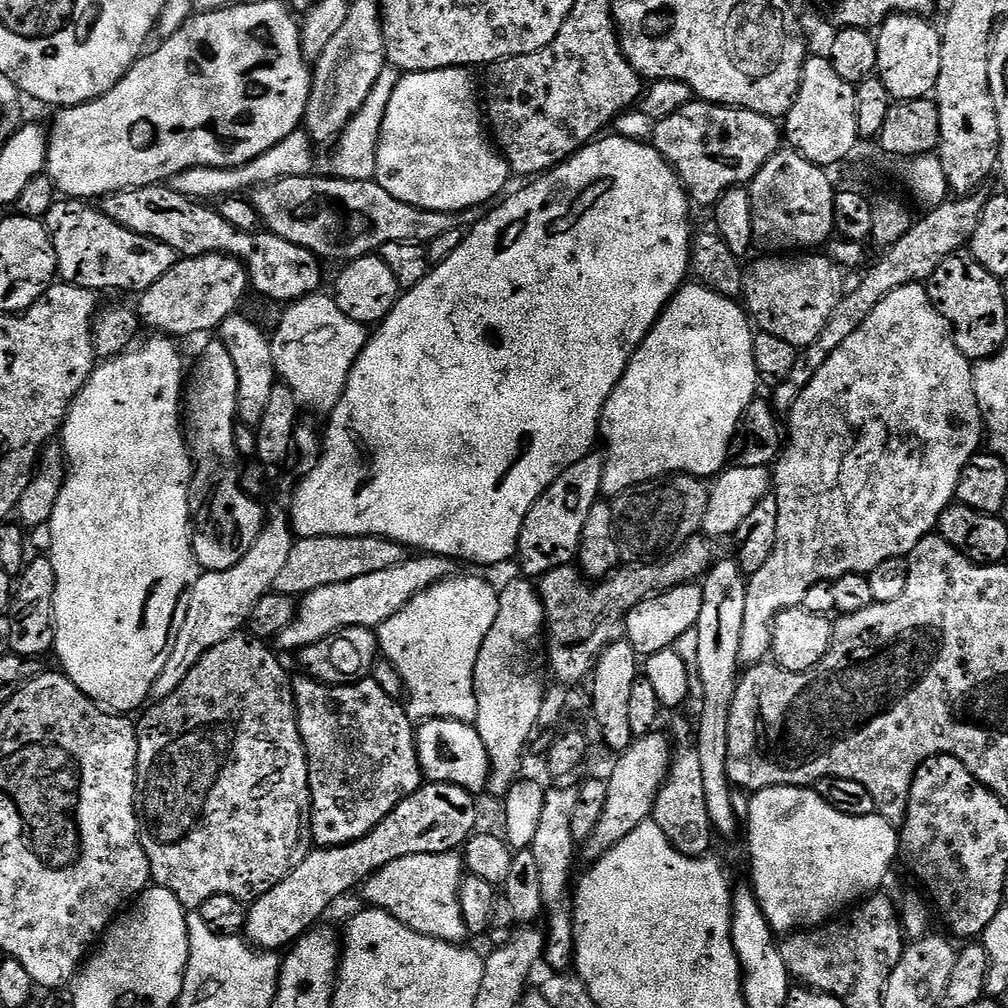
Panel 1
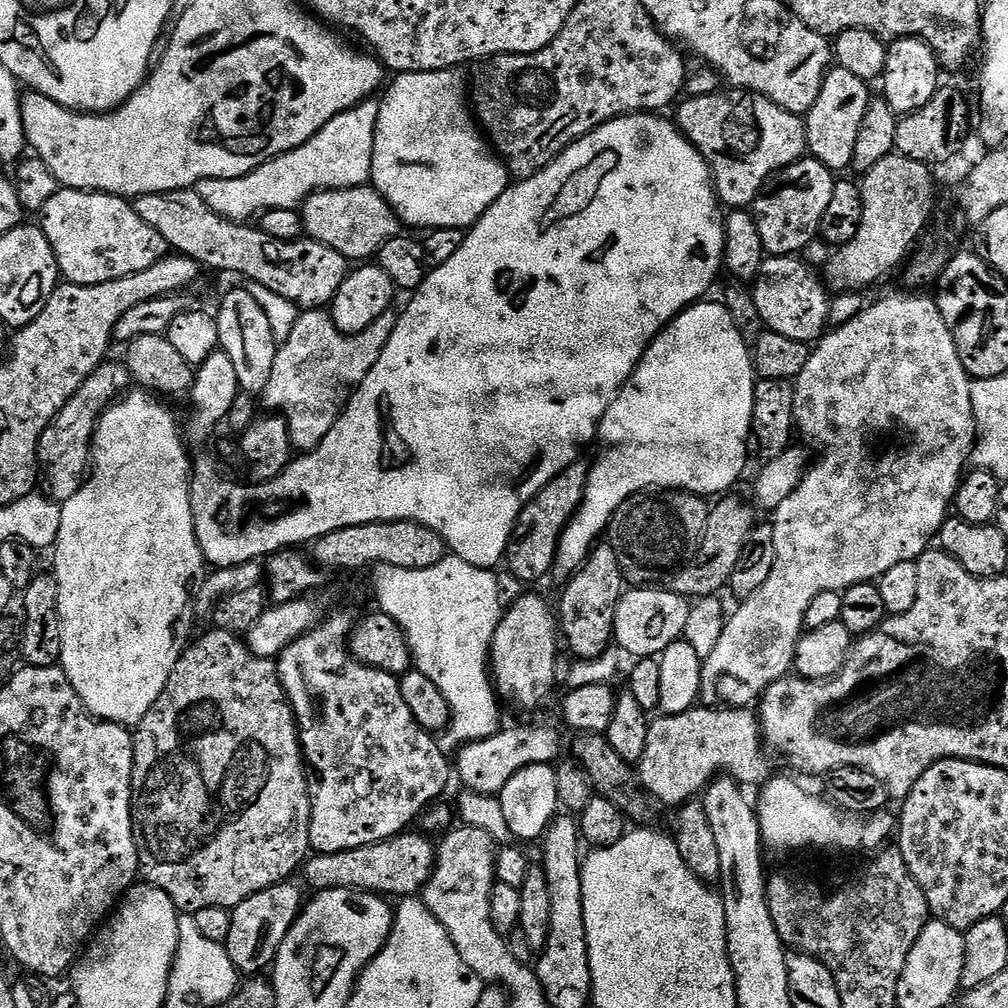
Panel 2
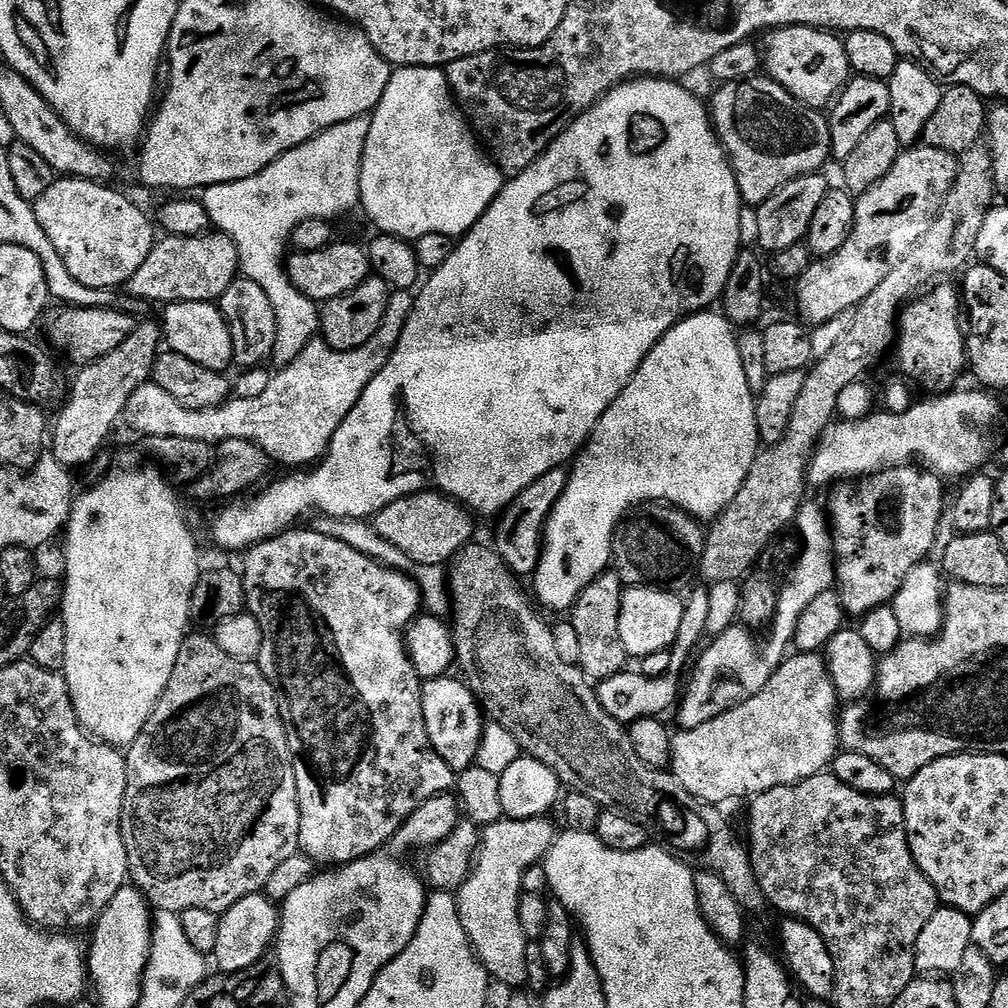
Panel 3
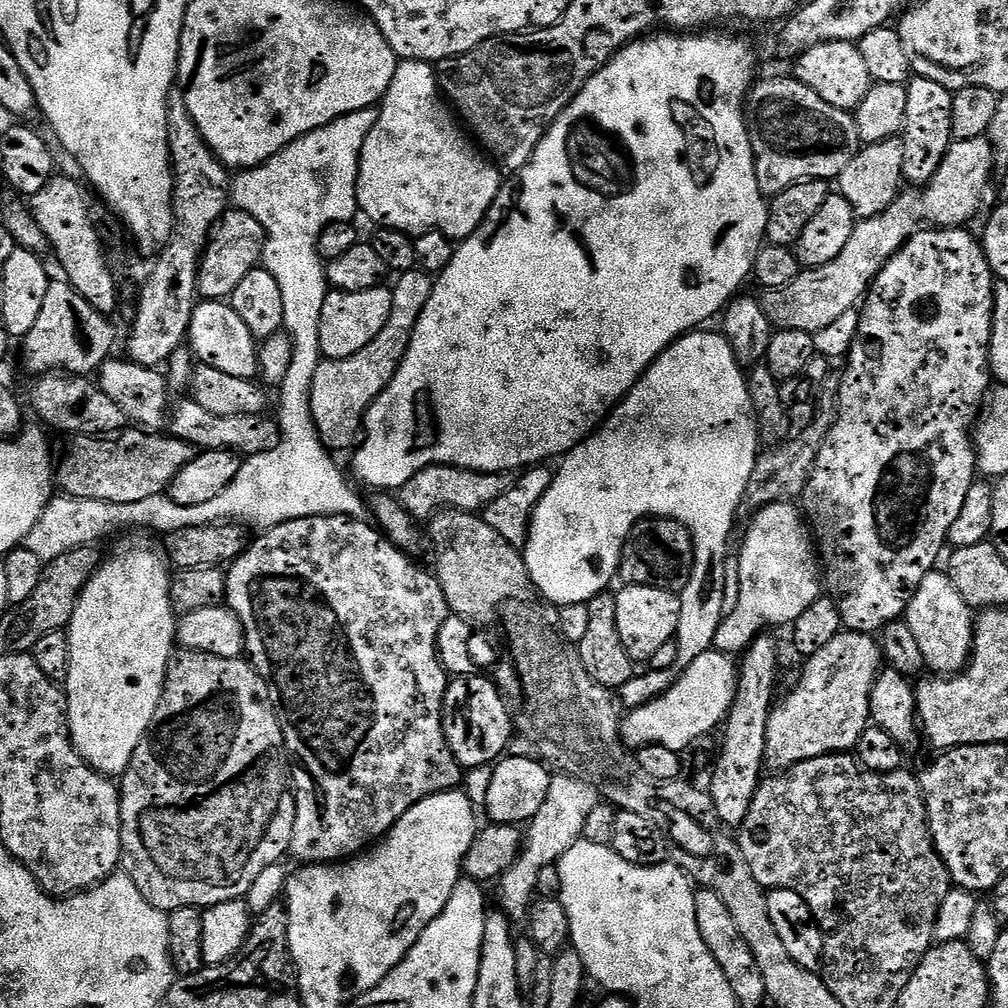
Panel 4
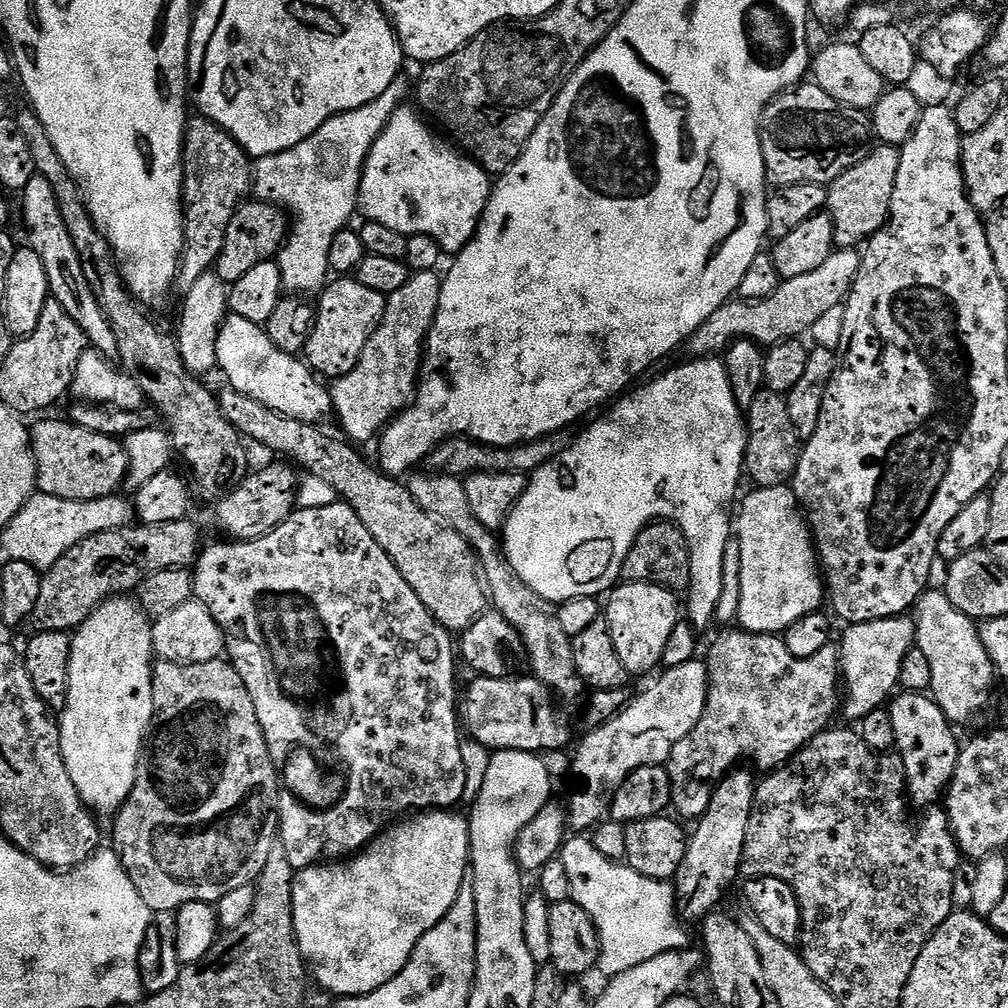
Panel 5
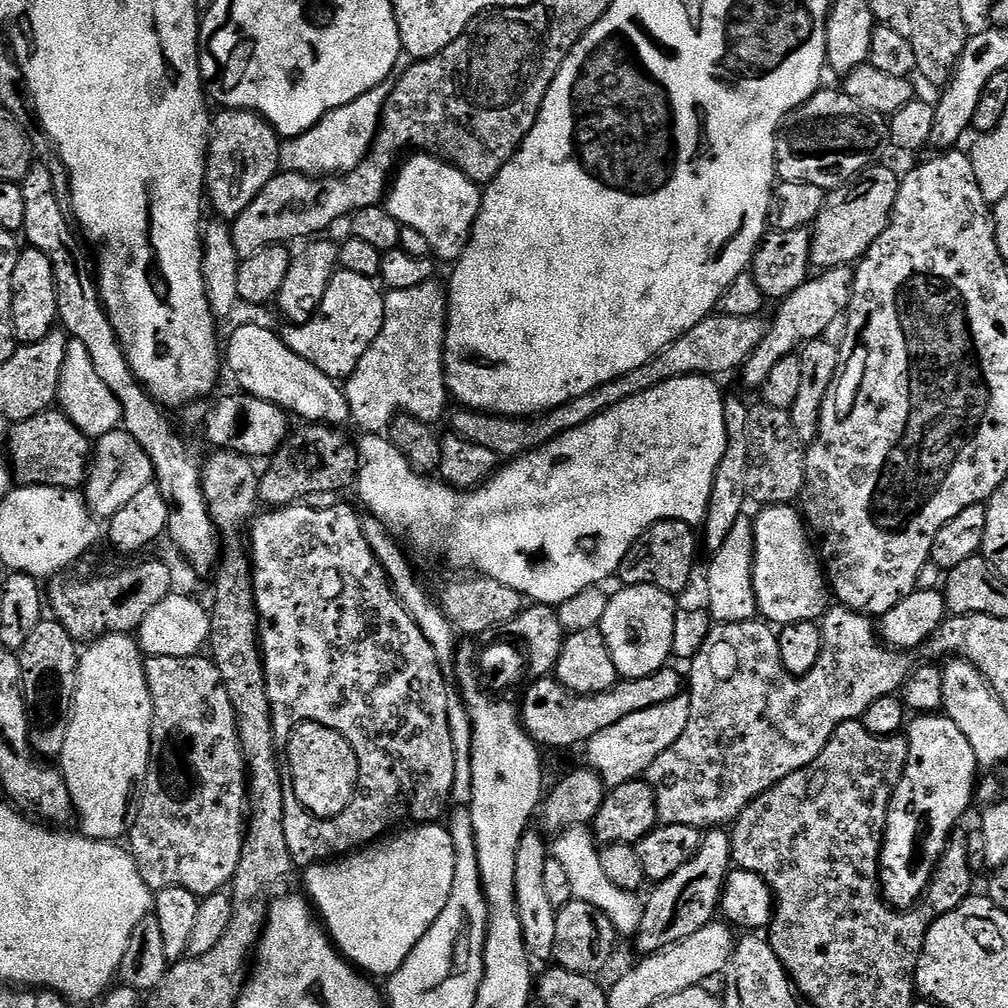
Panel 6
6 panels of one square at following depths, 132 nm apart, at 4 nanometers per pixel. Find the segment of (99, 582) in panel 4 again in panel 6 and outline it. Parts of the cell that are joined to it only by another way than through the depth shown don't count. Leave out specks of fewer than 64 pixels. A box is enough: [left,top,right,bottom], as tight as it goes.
[58,635,152,842]

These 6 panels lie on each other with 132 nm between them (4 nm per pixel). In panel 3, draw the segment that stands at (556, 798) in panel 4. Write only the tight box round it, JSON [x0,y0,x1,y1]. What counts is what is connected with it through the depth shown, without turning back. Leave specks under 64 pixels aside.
[458,816,558,988]

